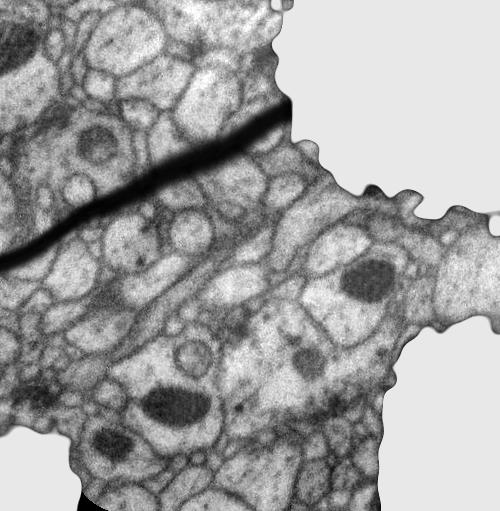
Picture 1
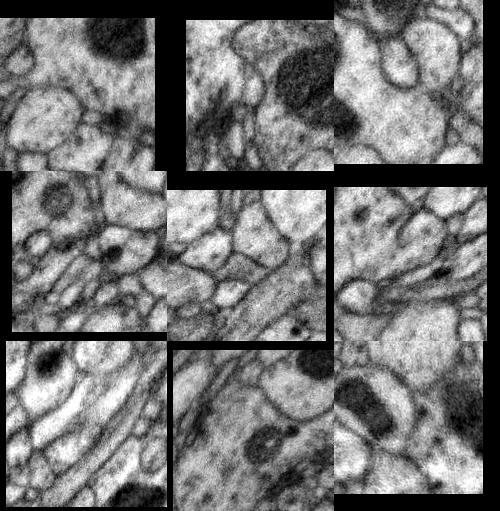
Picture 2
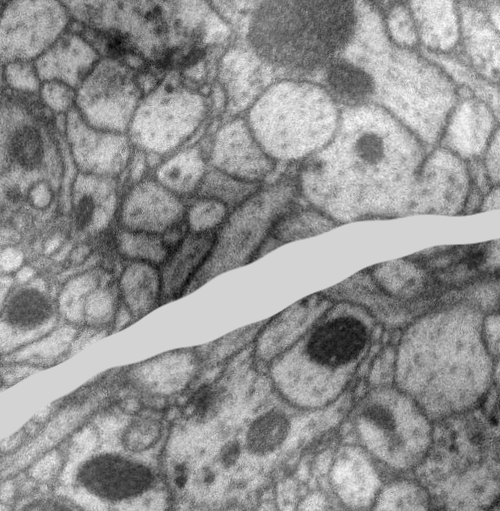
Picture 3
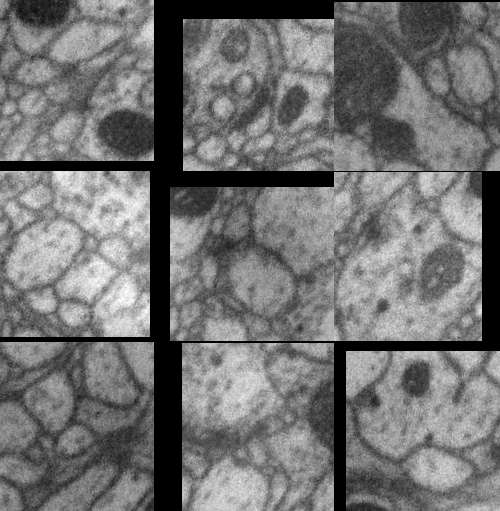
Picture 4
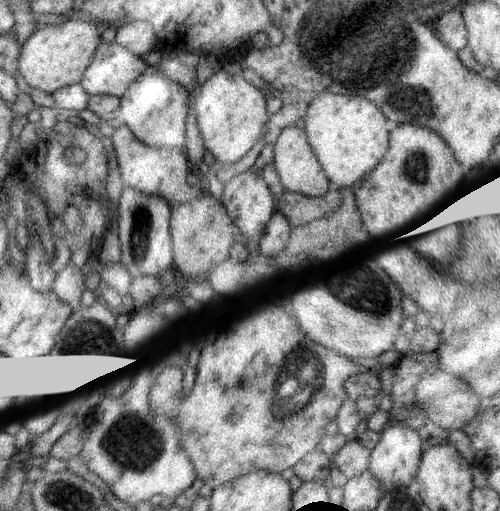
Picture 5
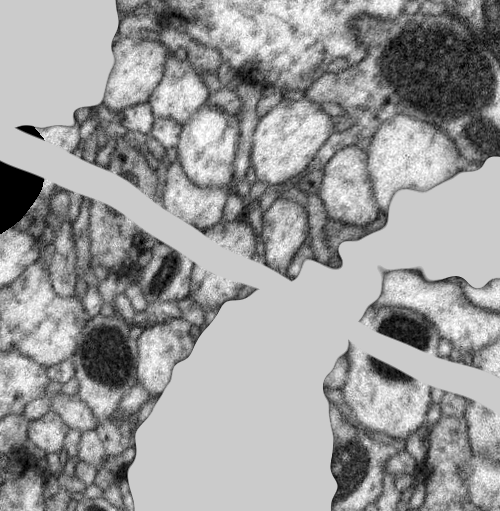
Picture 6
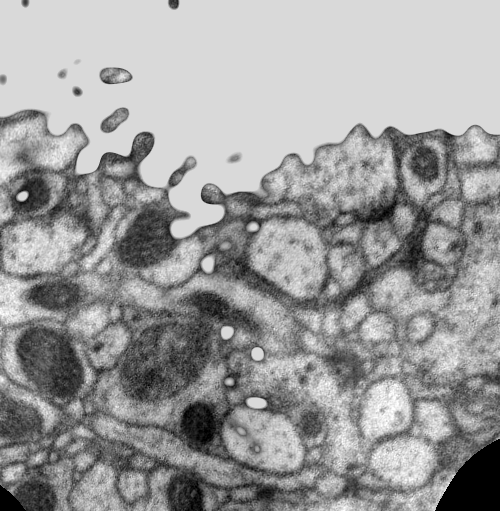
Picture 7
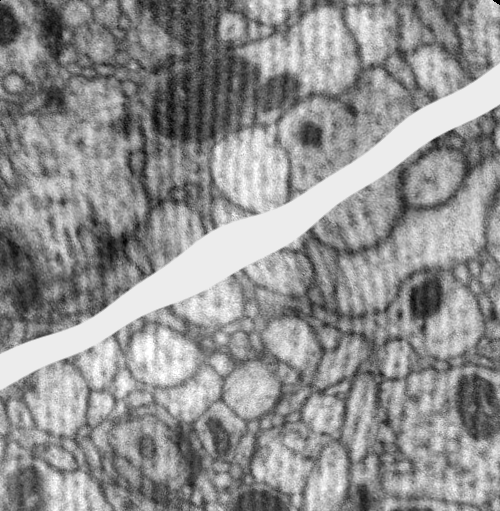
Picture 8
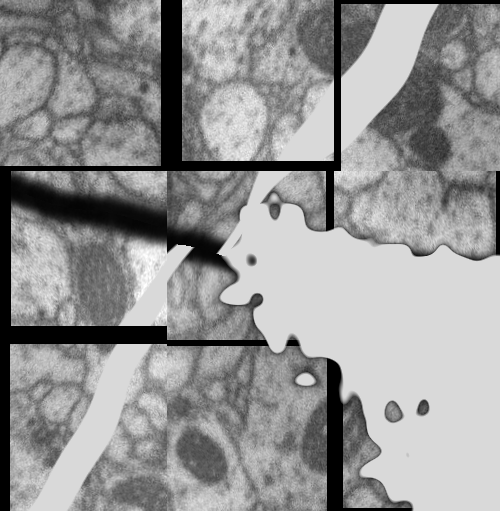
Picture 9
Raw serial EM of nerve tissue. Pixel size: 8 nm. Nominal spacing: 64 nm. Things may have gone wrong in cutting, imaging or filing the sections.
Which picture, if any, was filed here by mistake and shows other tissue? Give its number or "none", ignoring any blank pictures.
7

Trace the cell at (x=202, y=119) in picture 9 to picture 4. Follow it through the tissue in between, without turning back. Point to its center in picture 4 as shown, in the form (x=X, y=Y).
(x=229, y=503)

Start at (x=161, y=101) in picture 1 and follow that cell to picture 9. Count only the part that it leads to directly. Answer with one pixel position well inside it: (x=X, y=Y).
(x=76, y=94)

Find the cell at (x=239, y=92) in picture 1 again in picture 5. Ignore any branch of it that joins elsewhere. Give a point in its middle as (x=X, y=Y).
(x=157, y=109)

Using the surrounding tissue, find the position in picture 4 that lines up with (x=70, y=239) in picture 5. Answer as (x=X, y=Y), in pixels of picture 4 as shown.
(x=217, y=119)

